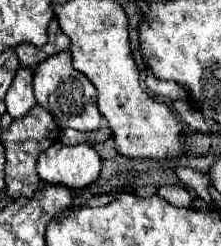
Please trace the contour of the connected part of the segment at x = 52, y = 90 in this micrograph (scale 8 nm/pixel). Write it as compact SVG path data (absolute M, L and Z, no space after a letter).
M60 52L44 60L34 72L34 96L40 106L44 106L60 128L74 128L82 132L94 132L102 128L102 116L96 106L96 88L80 72L72 68L70 52Z

